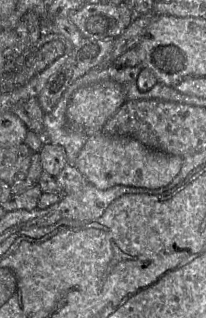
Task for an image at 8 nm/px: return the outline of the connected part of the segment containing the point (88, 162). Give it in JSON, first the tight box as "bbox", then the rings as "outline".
{"bbox":[75,131,183,190],"outline":[[[102,131],[90,136],[79,152],[75,166],[88,184],[99,190],[114,186],[158,189],[167,186],[178,175],[183,158],[153,150],[127,136],[107,135]]]}

